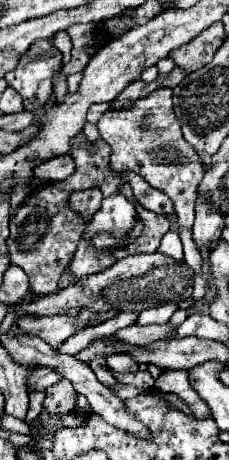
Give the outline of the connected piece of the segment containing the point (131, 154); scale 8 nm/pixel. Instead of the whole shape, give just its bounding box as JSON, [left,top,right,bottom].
[97,88,207,300]

